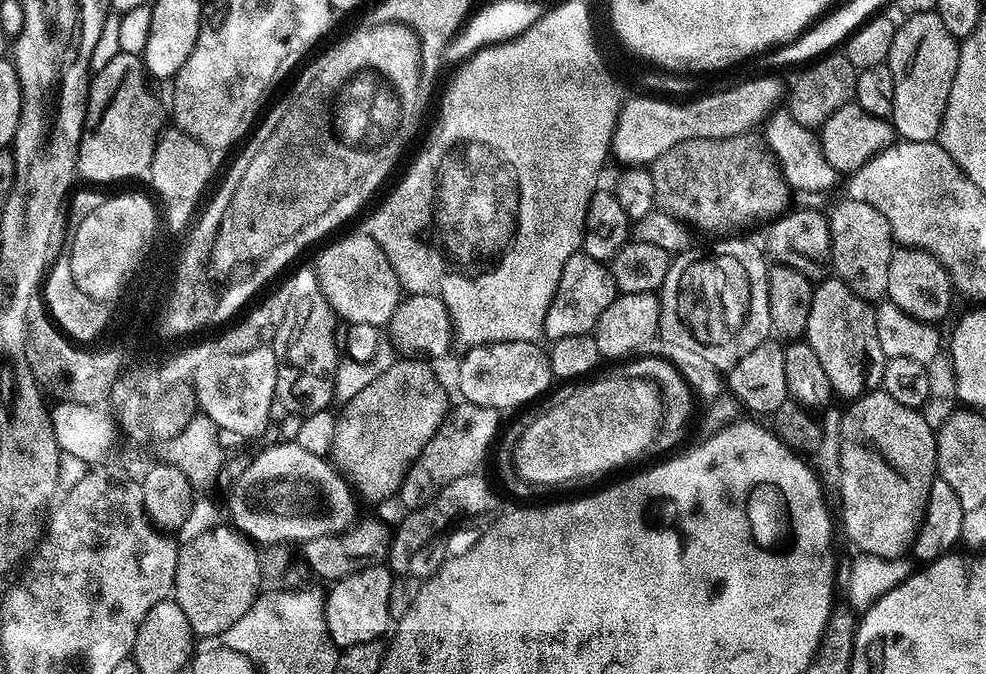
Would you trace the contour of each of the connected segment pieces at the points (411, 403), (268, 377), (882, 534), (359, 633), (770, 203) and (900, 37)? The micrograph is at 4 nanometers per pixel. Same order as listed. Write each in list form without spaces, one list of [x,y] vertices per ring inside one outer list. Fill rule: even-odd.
[[[420,358],[399,359],[372,383],[345,403],[343,414],[337,419],[335,438],[330,454],[333,463],[340,467],[355,491],[363,498],[382,500],[401,491],[409,467],[427,442],[434,436],[440,424],[450,411],[448,394],[435,372]]]
[[[264,347],[250,353],[227,354],[223,355],[218,364],[205,366],[202,381],[194,387],[198,393],[198,406],[203,415],[217,424],[221,433],[234,432],[243,438],[263,437],[273,419],[272,403],[276,400],[276,356],[272,351],[271,347]]]
[[[882,390],[868,392],[864,396],[858,396],[843,409],[841,418],[841,468],[842,478],[838,487],[838,493],[844,499],[844,532],[860,547],[861,553],[877,556],[878,558],[898,558],[904,556],[912,547],[912,540],[916,536],[917,530],[924,517],[924,507],[930,498],[930,486],[938,479],[936,471],[936,432],[928,425],[928,420],[924,417],[923,411],[902,406],[902,402],[894,402],[890,394]]]
[[[373,566],[335,581],[324,596],[324,621],[332,643],[343,650],[381,639],[393,623],[390,618],[390,586],[394,573],[387,566]]]
[[[756,134],[721,140],[687,140],[666,150],[651,164],[650,171],[659,211],[696,230],[752,224],[759,216],[772,218],[783,213],[790,204],[790,189],[780,166],[765,141]]]
[[[935,10],[909,16],[903,23],[897,27],[894,42],[890,42],[890,54],[886,61],[890,74],[894,74],[894,110],[890,123],[901,141],[930,143],[940,135],[946,102],[950,98],[950,86],[954,86],[954,74],[958,70],[960,44],[943,26]]]

